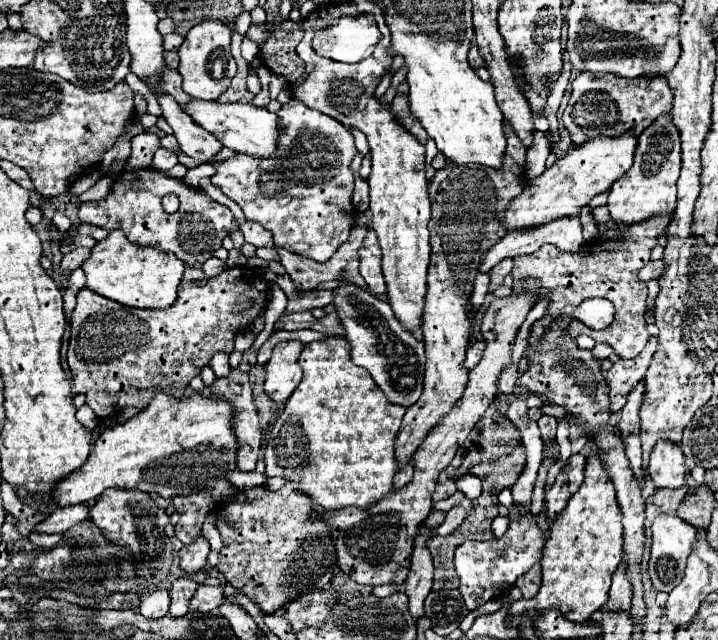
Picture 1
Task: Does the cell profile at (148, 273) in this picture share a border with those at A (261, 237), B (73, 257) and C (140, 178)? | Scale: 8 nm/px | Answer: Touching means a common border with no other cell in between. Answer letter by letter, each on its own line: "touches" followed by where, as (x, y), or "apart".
A: apart
B: touches (87, 258)
C: touches (149, 246)

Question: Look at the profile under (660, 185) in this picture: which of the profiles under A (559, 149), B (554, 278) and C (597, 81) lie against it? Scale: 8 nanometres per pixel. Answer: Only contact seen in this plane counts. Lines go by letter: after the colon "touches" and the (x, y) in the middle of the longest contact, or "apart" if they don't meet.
A: apart
B: touches (648, 217)
C: touches (652, 122)

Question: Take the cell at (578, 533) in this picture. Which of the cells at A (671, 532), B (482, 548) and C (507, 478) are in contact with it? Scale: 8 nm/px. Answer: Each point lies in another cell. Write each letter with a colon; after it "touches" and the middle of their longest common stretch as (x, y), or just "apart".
A: apart
B: touches (543, 547)
C: apart

